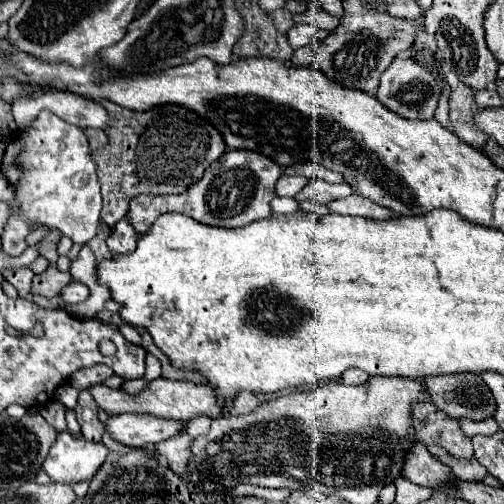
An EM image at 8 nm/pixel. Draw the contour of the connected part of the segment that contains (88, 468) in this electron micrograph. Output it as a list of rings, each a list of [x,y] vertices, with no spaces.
[[[63,430],[57,434],[43,462],[43,470],[57,484],[89,482],[103,466],[107,454],[109,450],[101,442],[77,440],[69,430]]]

